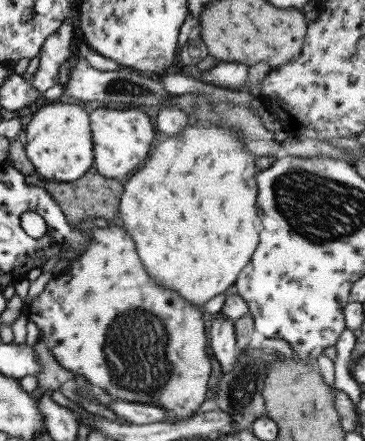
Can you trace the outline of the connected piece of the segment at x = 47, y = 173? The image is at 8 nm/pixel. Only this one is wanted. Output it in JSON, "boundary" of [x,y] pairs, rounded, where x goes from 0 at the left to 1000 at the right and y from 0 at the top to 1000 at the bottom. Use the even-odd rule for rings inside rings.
{"boundary":[[[142,234],[101,249],[68,281],[68,320],[63,329],[74,361],[93,388],[132,410],[197,413],[227,399],[255,374],[255,340],[241,259],[211,238],[184,234]]]}

